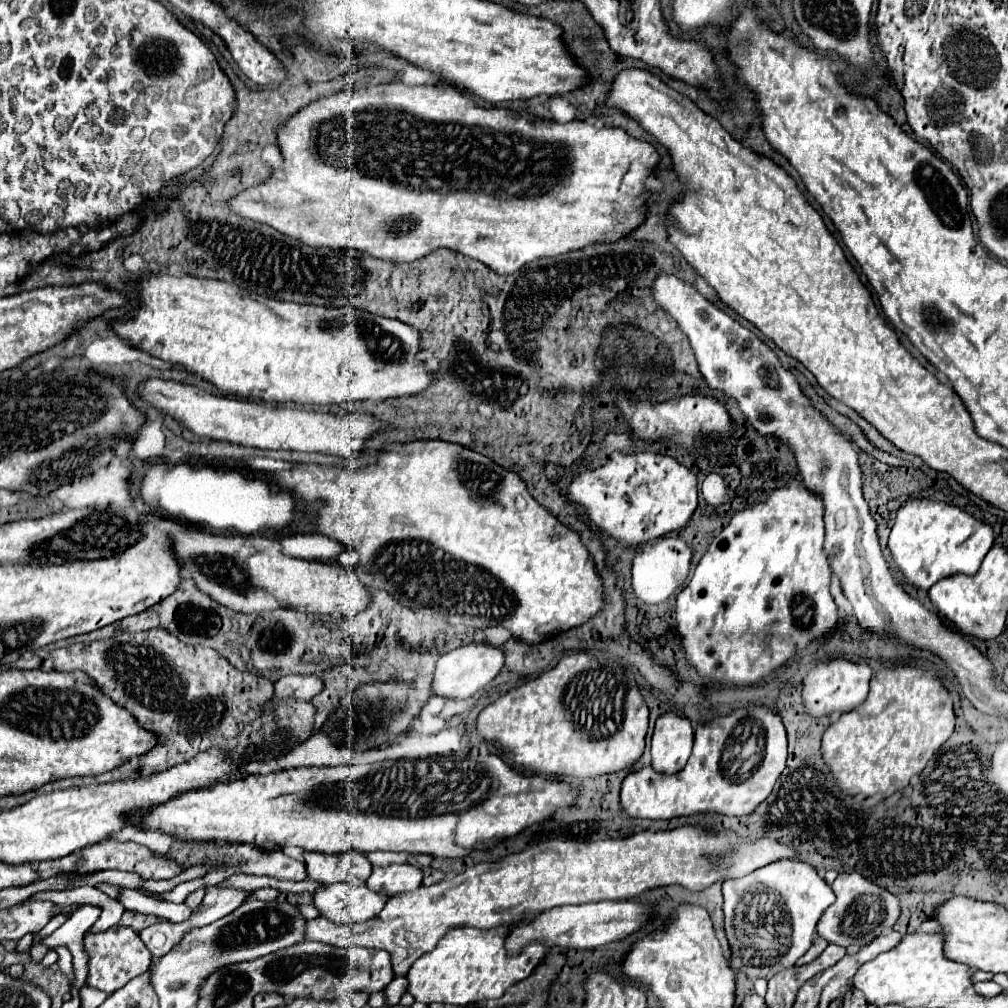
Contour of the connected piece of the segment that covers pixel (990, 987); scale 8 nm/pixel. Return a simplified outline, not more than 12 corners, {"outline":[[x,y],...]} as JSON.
{"outline":[[996,982],[974,984],[976,994],[992,998],[1002,992]]}

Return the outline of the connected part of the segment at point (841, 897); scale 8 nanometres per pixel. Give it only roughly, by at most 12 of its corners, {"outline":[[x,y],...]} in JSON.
{"outline":[[838,874],[836,902],[816,934],[864,946],[892,930],[894,894],[864,876]]}

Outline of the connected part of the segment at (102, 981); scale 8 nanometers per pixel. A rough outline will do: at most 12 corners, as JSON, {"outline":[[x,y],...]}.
{"outline":[[130,926],[86,932],[88,986],[112,994],[150,968]]}

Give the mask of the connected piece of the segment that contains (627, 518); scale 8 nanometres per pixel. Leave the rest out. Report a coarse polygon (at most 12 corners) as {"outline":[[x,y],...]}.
{"outline":[[614,452],[568,500],[616,542],[688,524],[696,476],[672,456]]}

